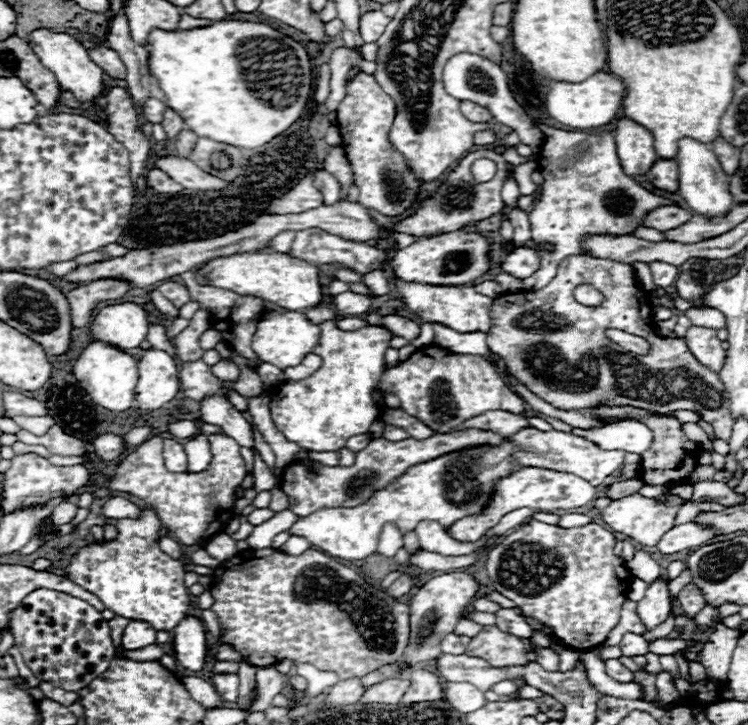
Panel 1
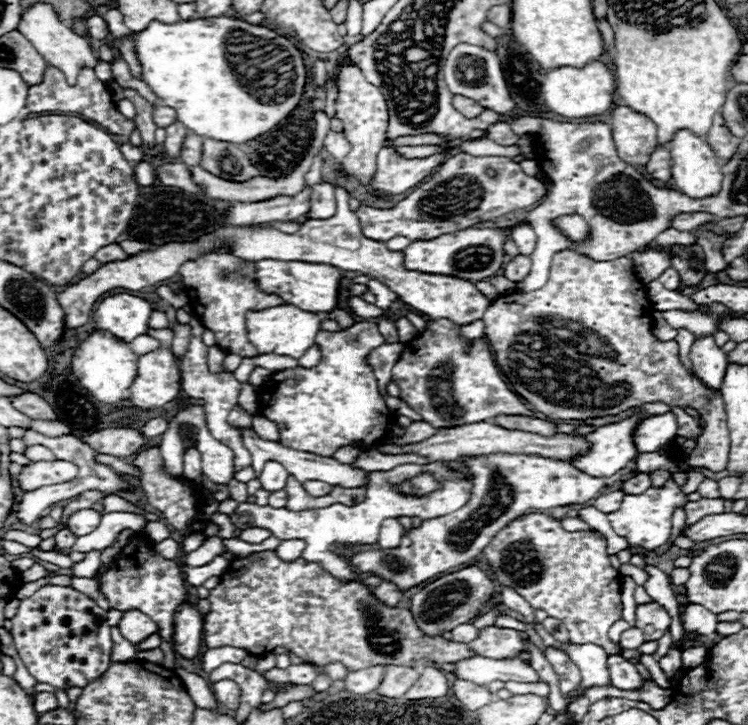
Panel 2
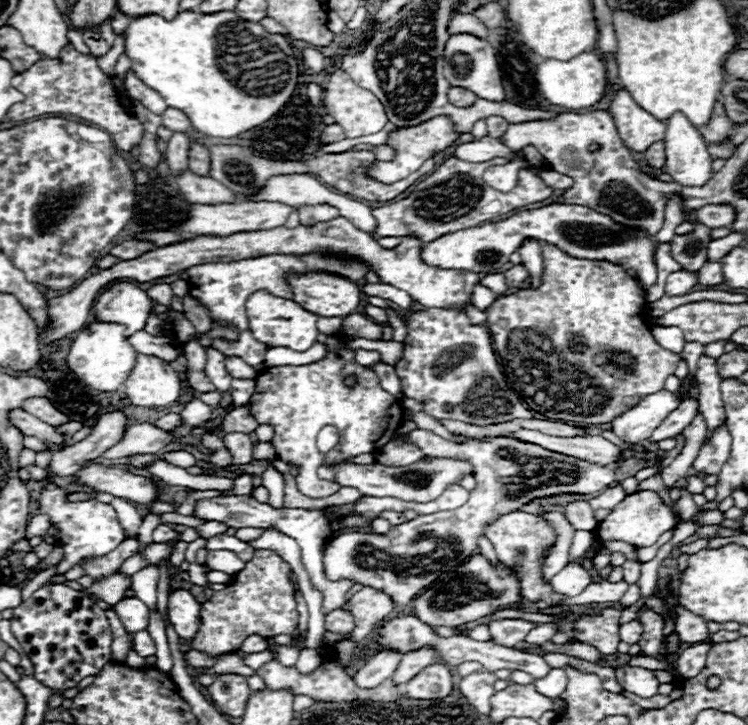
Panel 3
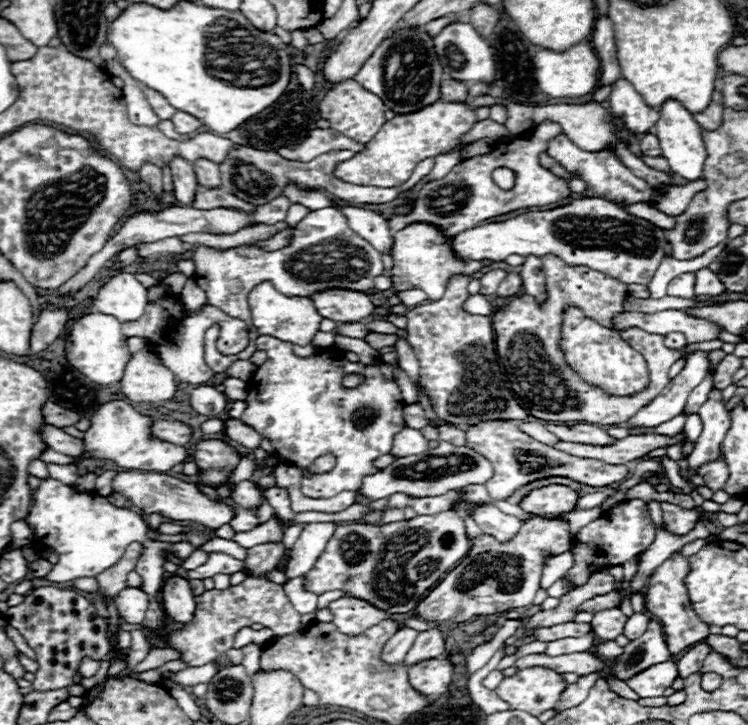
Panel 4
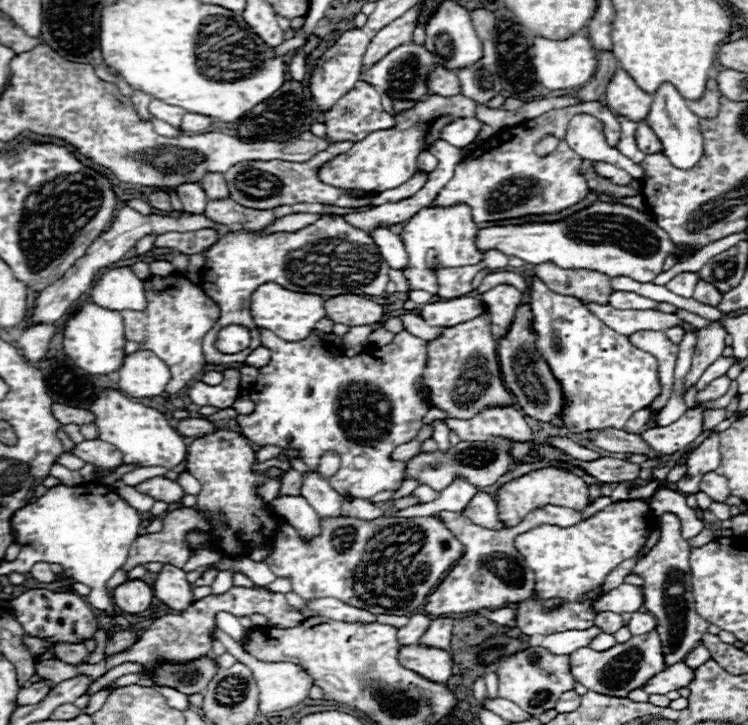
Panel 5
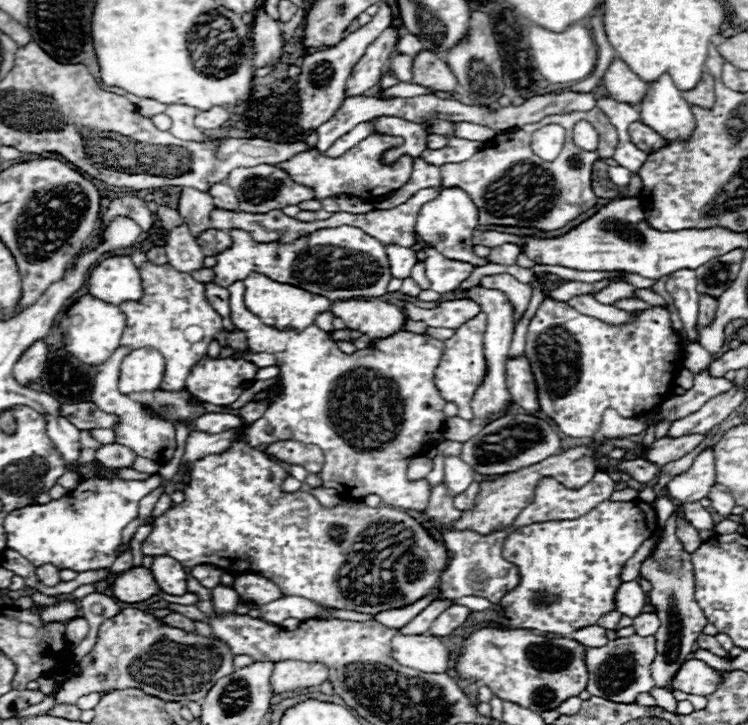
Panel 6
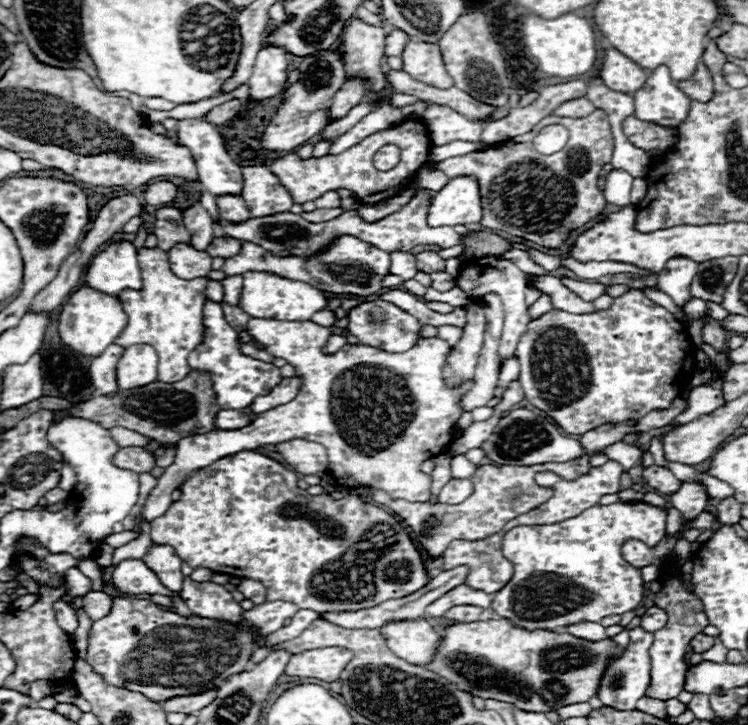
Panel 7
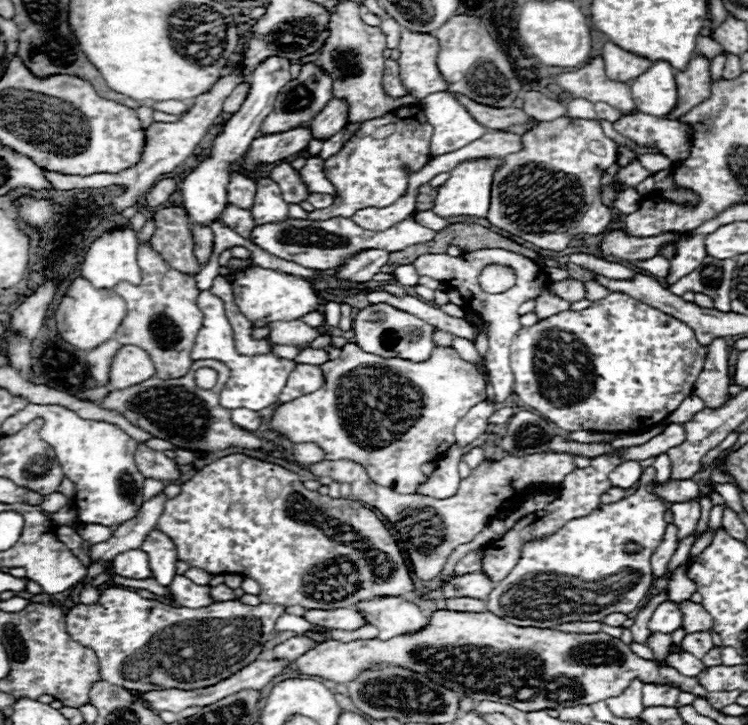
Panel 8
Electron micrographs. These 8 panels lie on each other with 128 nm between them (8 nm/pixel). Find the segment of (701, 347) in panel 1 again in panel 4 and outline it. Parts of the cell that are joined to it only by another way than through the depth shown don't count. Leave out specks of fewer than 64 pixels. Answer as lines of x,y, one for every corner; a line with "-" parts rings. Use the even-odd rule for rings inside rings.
712,390
710,398
702,406
702,410
698,410
704,430
696,442
694,452
686,460
690,470
696,470
706,462
716,460
720,454
720,444
722,444
724,434
730,426
730,414
726,412
724,402
720,400
720,394
722,394
720,390

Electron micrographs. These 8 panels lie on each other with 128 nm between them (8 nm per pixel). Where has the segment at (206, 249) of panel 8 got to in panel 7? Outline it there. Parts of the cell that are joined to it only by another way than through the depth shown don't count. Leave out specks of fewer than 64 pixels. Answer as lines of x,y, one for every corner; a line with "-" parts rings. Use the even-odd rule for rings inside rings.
200,204
184,210
182,216
184,216
182,218
184,226
188,228
188,232
192,236
192,246
196,250
204,252
208,248
208,244
212,242
212,238
214,238
214,222
212,222
212,218
208,216
208,212

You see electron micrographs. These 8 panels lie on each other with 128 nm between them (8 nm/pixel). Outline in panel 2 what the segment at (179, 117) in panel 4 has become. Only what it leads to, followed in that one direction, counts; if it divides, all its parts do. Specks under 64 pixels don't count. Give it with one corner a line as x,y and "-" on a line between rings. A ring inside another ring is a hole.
154,106
154,122
160,128
170,126
172,122
176,122
176,110
170,110
168,106

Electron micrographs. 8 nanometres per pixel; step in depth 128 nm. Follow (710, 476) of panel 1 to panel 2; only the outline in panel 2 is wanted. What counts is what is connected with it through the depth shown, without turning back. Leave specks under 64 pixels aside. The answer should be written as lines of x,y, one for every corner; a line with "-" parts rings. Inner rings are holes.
687,471
688,479
684,486
681,487
681,490
686,496
690,492
696,492
696,488
704,480
704,475
698,471

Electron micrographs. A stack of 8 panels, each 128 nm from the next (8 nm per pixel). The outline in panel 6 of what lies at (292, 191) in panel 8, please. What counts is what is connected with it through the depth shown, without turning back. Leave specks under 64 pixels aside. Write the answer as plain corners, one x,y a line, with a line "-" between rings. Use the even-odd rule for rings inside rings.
370,134
366,140
362,140
358,146
350,148
346,154
338,156
338,158
326,158
322,156
318,150
310,150
310,152
300,152
296,156
292,156
286,162
280,162
278,166
282,170
286,170
290,174
290,178
296,184
308,186
314,190
314,198
322,200
334,194
352,194
358,196
362,200
374,200
378,196
390,194
394,190
398,190
400,186
404,186
412,174
412,166
414,166
414,158
404,154
398,162
384,166
380,162
380,154
392,146
402,146
404,138
400,136
386,136
386,134

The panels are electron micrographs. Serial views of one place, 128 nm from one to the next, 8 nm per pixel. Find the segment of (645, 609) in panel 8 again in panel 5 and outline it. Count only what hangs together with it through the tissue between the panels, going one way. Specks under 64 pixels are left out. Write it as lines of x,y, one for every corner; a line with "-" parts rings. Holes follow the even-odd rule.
652,630
650,634
644,634
642,638
632,636
628,642
616,644
604,652
596,652
586,646
572,652
570,656
572,656
574,678
578,678
580,684
584,684
592,692
608,694
616,698
626,698
632,690
644,688
648,680
652,680
658,672
664,670
664,654
662,654
662,646
656,630

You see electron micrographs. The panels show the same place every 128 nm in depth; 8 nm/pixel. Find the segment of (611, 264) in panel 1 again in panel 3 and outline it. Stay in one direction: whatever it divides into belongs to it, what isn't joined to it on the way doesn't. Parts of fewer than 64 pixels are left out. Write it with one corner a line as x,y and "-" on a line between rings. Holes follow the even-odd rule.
542,246
544,276
538,290
518,290
508,296
500,296
490,310
486,310
486,326
490,328
492,344
498,354
502,372
512,392
516,392
530,410
544,414
548,420
562,420
574,424
608,424
634,408
644,396
664,388
664,382
674,374
680,360
678,354
662,348
650,328
646,326
646,300
644,290
626,278
620,266
610,262
586,262
570,258
554,246
-
600,348
626,350
636,360
636,372
624,374
614,366
596,366
592,362
-
720,426
714,436
700,448
696,460
694,460
694,470
702,472
702,474
714,474
718,476
722,470
722,464
728,460
730,456
730,434
726,430
726,426

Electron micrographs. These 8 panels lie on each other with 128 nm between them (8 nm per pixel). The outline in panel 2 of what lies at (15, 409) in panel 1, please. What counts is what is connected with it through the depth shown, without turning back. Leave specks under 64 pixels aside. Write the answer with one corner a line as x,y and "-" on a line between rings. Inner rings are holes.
22,394
12,398
12,404
22,410
22,414
34,418
34,420
58,420
58,414
52,410
52,406
38,394

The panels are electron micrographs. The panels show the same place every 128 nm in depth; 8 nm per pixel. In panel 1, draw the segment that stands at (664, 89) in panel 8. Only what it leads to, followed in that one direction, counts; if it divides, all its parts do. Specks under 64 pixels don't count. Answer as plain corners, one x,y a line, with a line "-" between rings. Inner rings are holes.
694,138
678,140
676,162
678,162
678,192
686,200
692,212
698,212
704,216
720,216
730,212
732,194
728,186
728,174
722,170
718,158
714,156
712,150
708,150
706,144

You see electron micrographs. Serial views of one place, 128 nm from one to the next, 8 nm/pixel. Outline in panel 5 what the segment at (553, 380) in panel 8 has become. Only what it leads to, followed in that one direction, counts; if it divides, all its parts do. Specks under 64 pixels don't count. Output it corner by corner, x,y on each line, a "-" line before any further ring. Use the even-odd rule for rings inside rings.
534,278
530,282
530,308
534,314
536,350
550,366
554,378
560,380
562,392
566,396
560,418
570,434
584,434
604,428
624,428
626,420
634,412
646,408
662,392
662,386
658,382
658,360
652,354
646,354
644,350
632,346
628,336
610,330
604,322
592,316
580,300
556,294
548,290
542,280

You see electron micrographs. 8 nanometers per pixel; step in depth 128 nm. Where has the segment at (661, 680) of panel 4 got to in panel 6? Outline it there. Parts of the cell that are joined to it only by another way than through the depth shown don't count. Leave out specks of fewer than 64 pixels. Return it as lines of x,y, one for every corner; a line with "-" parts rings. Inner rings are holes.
692,658
674,676
674,690
682,690
686,694
708,696
718,688
720,682
722,682
722,676
714,668
710,668
702,660

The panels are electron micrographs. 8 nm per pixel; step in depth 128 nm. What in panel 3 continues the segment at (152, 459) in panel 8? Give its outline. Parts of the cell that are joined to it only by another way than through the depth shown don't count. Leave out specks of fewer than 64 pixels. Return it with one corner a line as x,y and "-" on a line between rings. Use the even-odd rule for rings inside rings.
14,410
14,412
10,412
10,420
12,420
14,426
16,426
22,434
26,434
26,436
34,436
34,438
38,438
38,440
42,440
42,442
46,440
46,442
52,442
52,444
66,444
64,436
58,434
54,426
50,426
50,424
38,420
38,418
34,418
32,414
28,414
28,412
24,412
24,410

